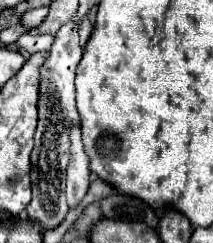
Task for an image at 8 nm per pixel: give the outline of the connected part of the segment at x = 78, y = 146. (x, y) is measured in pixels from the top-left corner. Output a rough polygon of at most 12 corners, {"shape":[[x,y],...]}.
{"shape":[[80,125],[70,129],[66,199],[76,207],[90,183]]}

